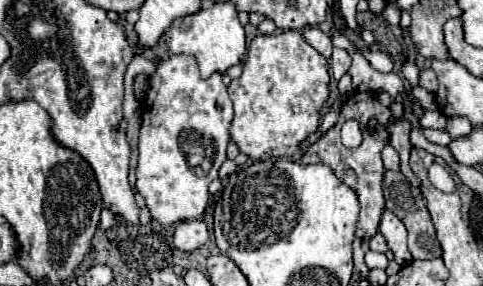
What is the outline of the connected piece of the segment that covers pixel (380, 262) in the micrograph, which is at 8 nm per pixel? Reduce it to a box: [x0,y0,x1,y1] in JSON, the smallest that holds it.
[365,252,389,268]

